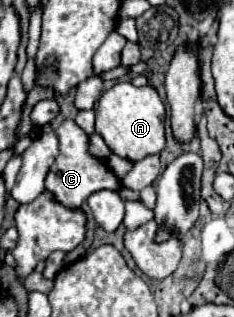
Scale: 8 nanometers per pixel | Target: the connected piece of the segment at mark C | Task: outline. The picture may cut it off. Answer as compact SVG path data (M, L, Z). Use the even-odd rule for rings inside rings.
M63 120L59 124L59 128L55 130L55 134L59 140L59 154L45 178L45 190L53 196L55 202L59 202L65 208L81 208L81 204L93 192L99 192L105 188L119 192L119 188L121 188L119 178L113 174L107 160L99 160L89 154L89 138L73 120Z

